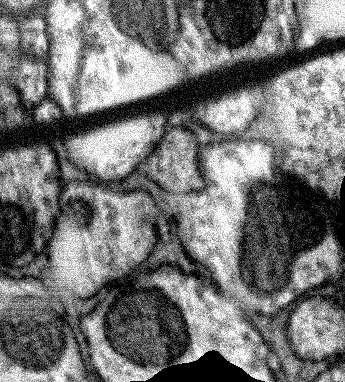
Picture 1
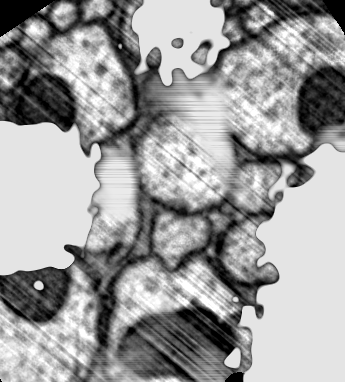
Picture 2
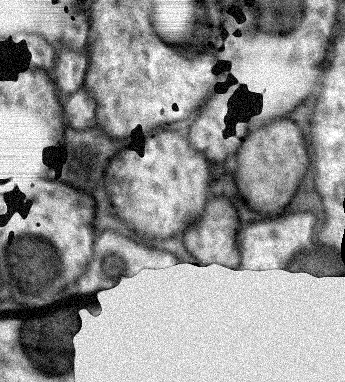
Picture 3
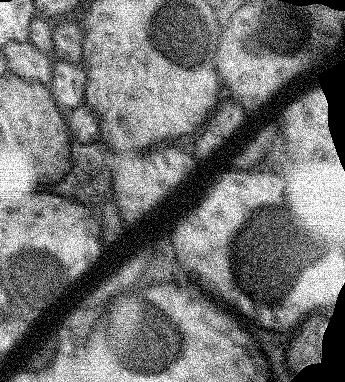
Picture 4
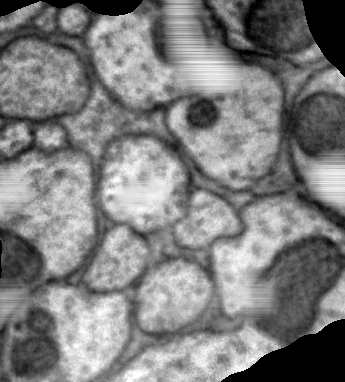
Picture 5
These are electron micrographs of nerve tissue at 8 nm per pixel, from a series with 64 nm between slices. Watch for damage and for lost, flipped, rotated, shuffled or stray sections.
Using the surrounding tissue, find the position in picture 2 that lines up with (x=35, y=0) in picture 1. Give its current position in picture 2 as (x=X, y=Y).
(x=289, y=2)

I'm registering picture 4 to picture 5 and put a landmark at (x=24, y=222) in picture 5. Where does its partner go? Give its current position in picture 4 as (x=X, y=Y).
(x=150, y=66)

